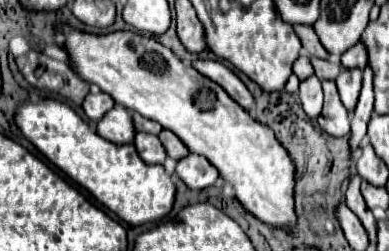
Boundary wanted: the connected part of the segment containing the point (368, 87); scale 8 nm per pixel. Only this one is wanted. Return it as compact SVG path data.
M365 67L361 97L359 97L357 109L351 119L351 141L349 143L351 143L353 151L357 151L363 135L367 133L367 123L371 119L371 113L373 113L373 71L369 67Z

